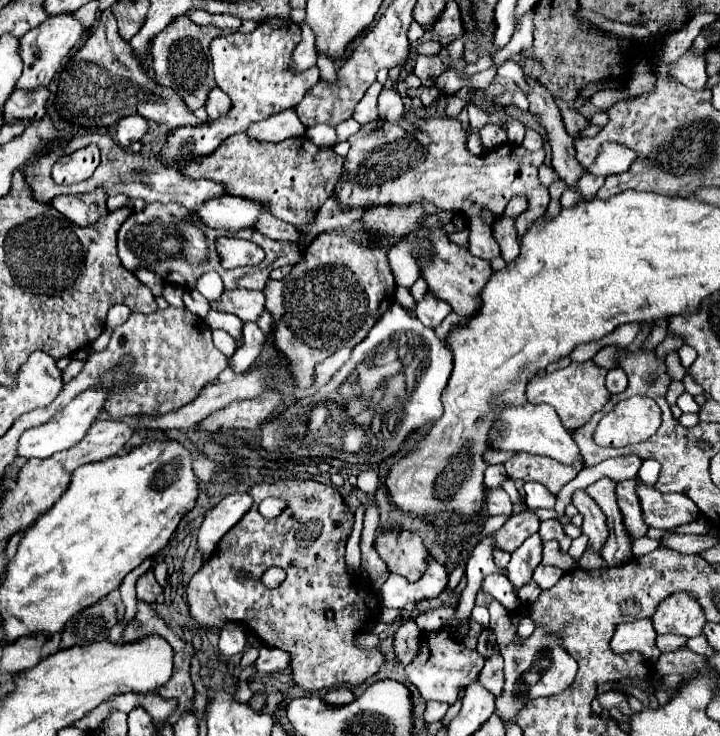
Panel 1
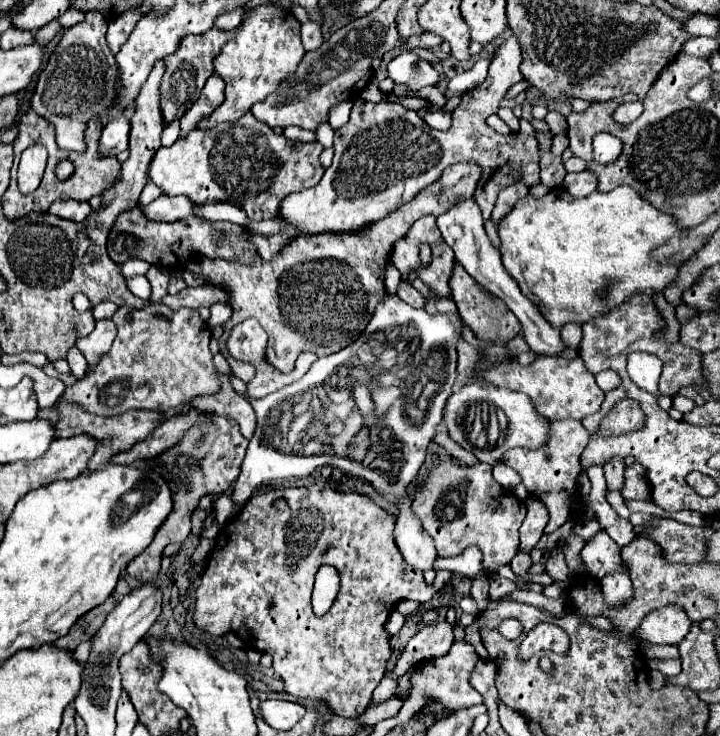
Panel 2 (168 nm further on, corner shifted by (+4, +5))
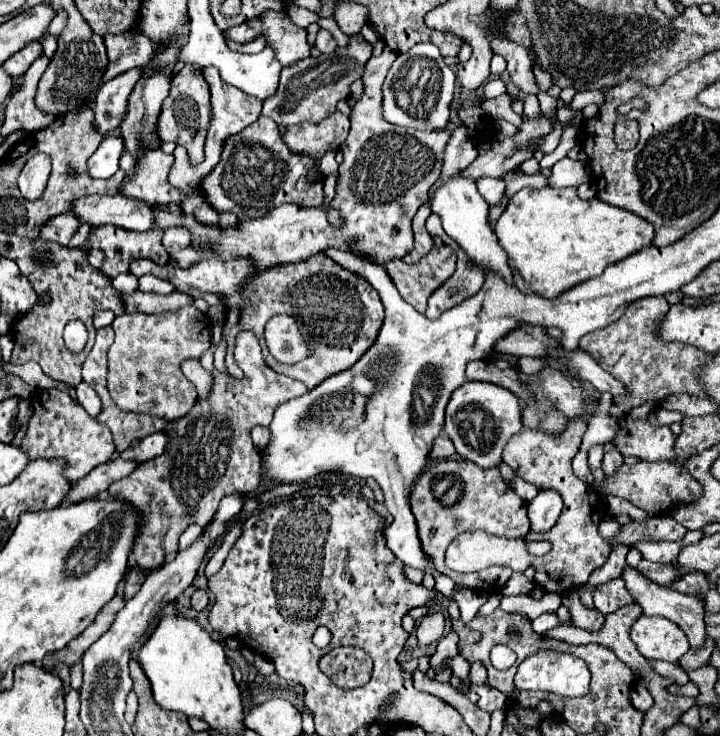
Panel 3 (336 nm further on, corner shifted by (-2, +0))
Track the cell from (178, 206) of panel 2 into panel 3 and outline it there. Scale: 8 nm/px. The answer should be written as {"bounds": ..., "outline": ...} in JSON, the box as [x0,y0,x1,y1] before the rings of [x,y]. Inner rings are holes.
{"bounds":[72,194,154,232],"outline":[[[124,194],[116,196],[86,196],[78,198],[72,206],[72,212],[92,226],[114,224],[126,230],[146,232],[150,230],[150,222],[154,222],[154,214],[150,214],[154,206],[148,202],[136,202],[134,198],[126,198]]]}

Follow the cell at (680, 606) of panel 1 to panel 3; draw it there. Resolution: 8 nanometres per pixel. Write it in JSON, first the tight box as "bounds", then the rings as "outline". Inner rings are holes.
{"bounds":[630,614,690,662],"outline":[[[642,614],[634,622],[630,638],[642,656],[654,660],[678,662],[678,658],[690,650],[686,634],[682,634],[674,622],[660,616]]]}

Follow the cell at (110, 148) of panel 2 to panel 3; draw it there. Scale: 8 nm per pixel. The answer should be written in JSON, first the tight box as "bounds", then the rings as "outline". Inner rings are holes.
{"bounds":[88,134,124,178],"outline":[[[108,134],[98,150],[90,156],[88,160],[88,174],[92,178],[110,178],[116,170],[118,170],[118,162],[124,154],[124,142],[122,142],[122,136],[116,136],[116,134]]]}

